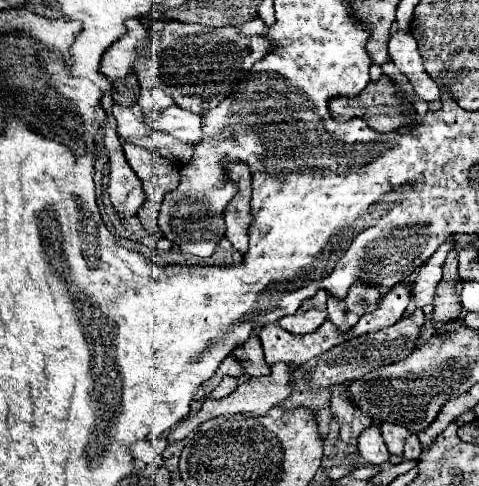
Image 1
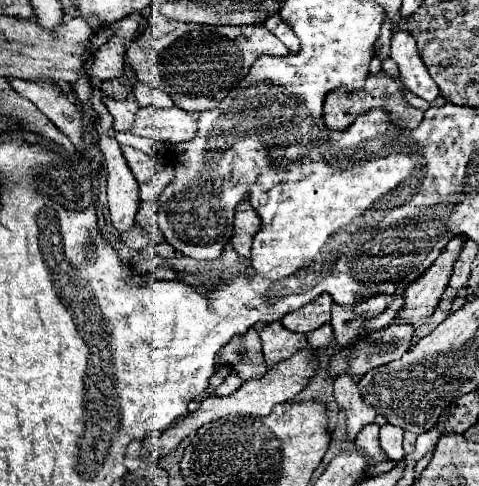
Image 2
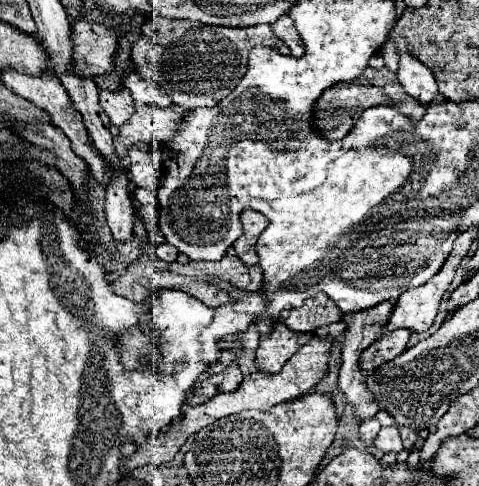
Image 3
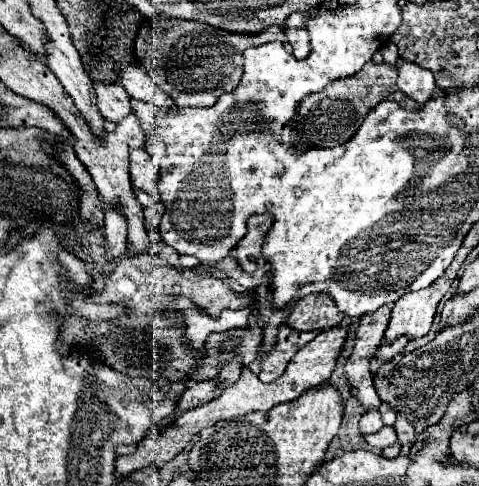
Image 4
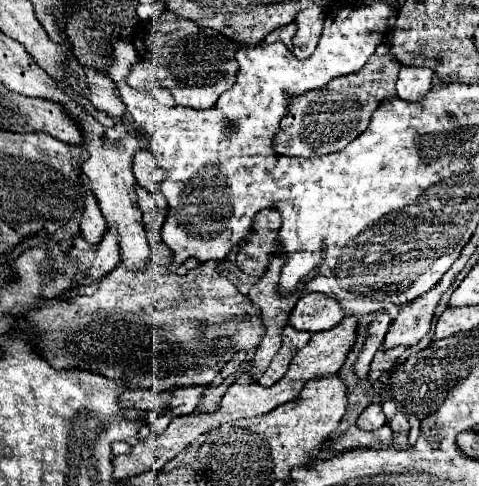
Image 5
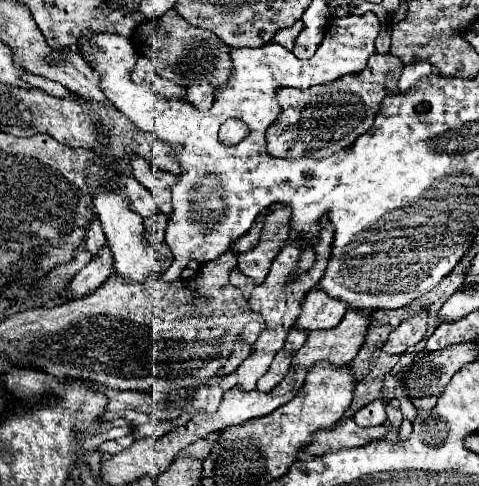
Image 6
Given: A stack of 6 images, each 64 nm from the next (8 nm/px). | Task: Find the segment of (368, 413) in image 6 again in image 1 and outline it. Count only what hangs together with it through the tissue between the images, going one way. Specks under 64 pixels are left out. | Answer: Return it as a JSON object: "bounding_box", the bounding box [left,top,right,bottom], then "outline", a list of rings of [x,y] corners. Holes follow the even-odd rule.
{"bounding_box":[358,426,390,466],"outline":[[[370,426],[370,428],[366,428],[360,434],[358,452],[372,466],[382,466],[384,462],[388,462],[390,452],[388,452],[388,448],[384,444],[384,438],[380,436],[380,428],[378,426]]]}

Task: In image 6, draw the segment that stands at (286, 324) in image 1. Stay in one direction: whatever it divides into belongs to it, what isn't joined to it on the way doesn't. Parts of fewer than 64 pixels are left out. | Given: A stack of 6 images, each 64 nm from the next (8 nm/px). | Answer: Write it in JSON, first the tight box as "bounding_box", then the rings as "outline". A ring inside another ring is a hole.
{"bounding_box":[296,288,346,332],"outline":[[[312,288],[300,304],[300,316],[296,320],[296,328],[304,328],[308,332],[334,328],[344,318],[346,304],[330,298],[326,292]]]}

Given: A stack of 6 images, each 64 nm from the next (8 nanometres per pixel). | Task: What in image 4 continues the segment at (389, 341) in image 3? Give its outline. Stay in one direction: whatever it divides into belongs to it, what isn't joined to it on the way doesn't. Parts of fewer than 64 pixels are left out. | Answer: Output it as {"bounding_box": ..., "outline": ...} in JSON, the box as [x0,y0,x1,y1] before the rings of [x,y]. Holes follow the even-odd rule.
{"bounding_box":[374,336,408,362],"outline":[[[400,336],[400,338],[396,338],[394,342],[386,342],[384,346],[380,344],[380,346],[376,348],[374,358],[380,360],[380,362],[388,362],[388,360],[392,360],[396,354],[402,354],[406,344],[408,344],[408,338],[406,338],[406,336]]]}

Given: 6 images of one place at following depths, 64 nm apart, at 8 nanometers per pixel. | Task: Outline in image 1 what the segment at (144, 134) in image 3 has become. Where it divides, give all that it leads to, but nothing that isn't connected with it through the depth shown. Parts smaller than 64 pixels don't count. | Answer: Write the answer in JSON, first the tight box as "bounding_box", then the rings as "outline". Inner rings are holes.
{"bounding_box":[146,106,202,144],"outline":[[[170,106],[166,112],[162,112],[156,118],[146,114],[146,122],[150,124],[150,128],[170,132],[174,138],[182,142],[196,144],[202,136],[202,114],[194,114],[178,106]]]}

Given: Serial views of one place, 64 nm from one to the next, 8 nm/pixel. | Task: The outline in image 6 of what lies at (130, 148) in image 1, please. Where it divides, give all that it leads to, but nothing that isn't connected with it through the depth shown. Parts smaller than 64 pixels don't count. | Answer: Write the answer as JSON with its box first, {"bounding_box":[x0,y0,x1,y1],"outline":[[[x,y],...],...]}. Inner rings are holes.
{"bounding_box":[132,156,176,214],"outline":[[[140,156],[132,158],[132,174],[138,182],[142,182],[154,196],[156,206],[164,212],[170,214],[172,206],[170,206],[170,186],[176,180],[174,174],[170,172],[160,172],[154,168],[148,168],[148,164],[144,164],[144,160],[140,160]]]}

